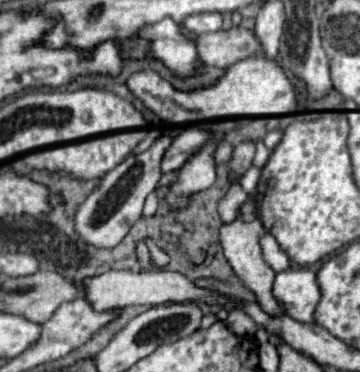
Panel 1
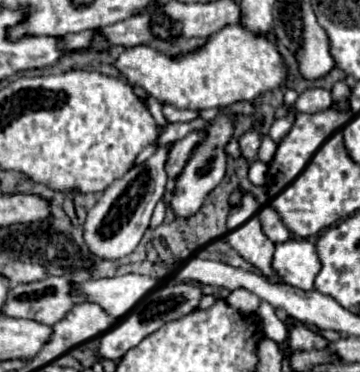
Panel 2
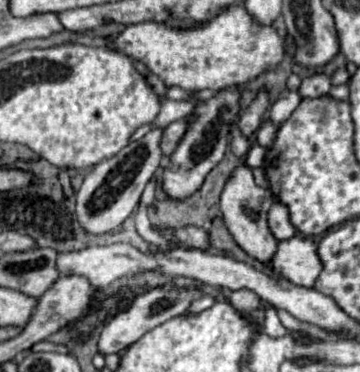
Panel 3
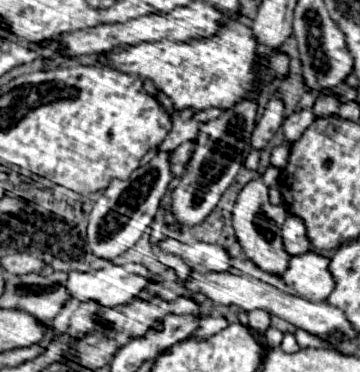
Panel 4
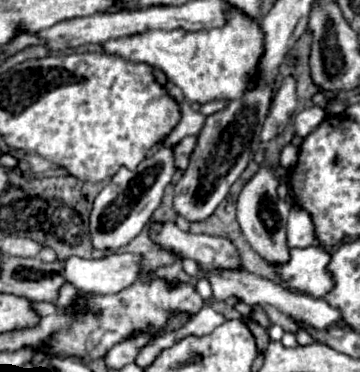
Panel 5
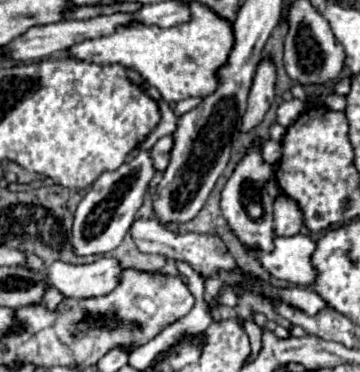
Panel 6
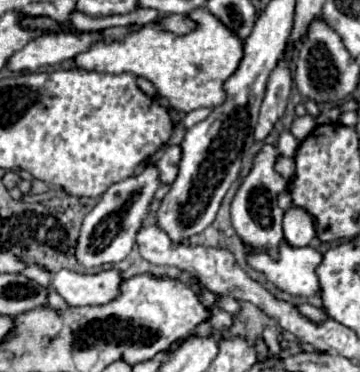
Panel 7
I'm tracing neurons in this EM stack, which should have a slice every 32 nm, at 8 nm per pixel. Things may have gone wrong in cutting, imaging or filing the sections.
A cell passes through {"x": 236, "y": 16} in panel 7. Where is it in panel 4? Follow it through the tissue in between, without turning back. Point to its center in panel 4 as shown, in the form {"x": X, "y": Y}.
{"x": 223, "y": 0}

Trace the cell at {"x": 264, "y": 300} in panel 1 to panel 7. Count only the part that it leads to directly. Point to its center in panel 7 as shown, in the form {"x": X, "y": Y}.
{"x": 257, "y": 218}

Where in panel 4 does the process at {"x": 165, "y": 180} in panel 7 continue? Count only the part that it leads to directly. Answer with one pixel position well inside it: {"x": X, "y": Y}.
{"x": 180, "y": 158}

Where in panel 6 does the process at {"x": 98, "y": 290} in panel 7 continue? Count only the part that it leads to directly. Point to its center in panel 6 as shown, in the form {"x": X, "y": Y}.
{"x": 95, "y": 280}

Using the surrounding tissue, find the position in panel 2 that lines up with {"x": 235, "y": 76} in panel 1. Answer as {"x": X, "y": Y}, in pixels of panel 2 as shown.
{"x": 227, "y": 45}

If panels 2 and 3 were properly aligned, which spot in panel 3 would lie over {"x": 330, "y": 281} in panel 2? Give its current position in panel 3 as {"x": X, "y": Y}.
{"x": 333, "y": 282}

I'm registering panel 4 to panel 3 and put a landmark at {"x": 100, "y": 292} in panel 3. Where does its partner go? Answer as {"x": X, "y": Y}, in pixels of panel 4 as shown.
{"x": 115, "y": 312}

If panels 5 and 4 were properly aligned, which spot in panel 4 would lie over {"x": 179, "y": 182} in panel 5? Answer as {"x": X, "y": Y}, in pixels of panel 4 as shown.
{"x": 172, "y": 192}

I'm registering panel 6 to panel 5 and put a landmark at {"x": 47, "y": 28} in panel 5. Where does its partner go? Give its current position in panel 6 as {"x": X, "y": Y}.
{"x": 21, "y": 36}

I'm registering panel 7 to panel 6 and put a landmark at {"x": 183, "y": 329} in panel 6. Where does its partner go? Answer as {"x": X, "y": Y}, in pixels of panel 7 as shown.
{"x": 190, "y": 340}

